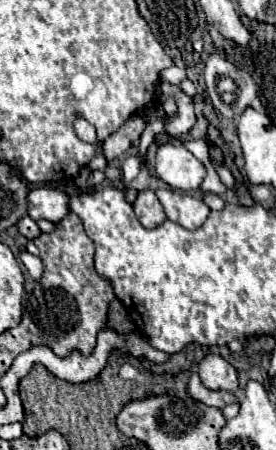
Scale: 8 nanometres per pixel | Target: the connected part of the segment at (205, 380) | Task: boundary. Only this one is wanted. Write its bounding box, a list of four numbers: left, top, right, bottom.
[198,354,238,392]

